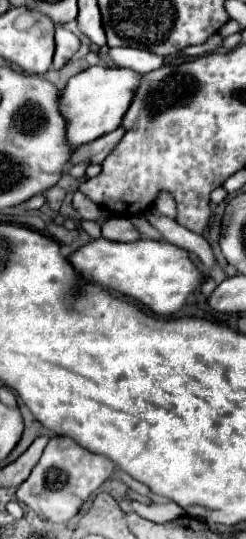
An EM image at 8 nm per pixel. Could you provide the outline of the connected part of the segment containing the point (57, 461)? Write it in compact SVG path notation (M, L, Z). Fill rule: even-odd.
M54 436L44 448L44 454L40 462L34 466L30 478L18 486L16 498L18 502L32 508L42 520L68 522L86 502L86 498L112 476L112 472L114 464L106 456L88 452L72 438Z

